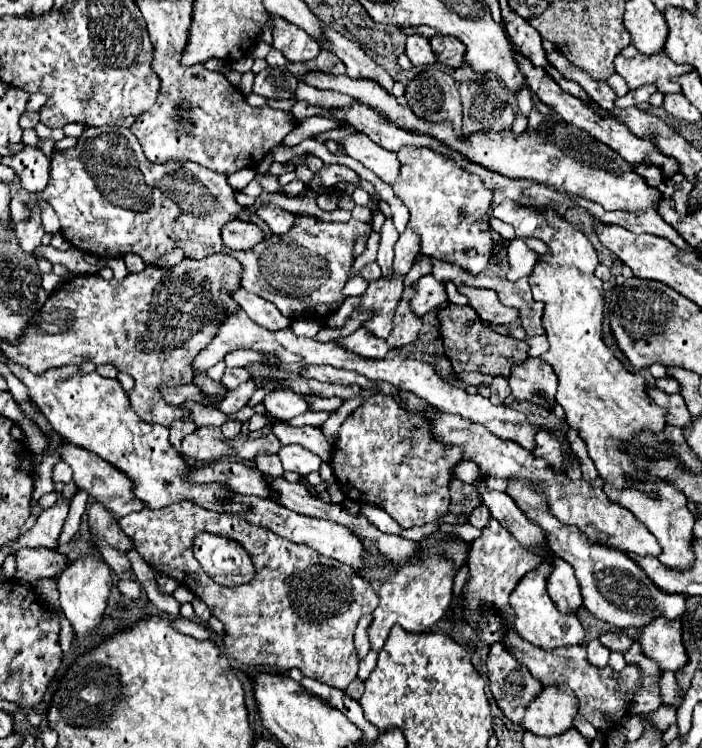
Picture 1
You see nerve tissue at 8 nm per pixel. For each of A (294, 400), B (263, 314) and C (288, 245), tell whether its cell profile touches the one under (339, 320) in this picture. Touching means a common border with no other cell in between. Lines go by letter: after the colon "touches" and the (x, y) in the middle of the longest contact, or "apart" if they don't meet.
A: apart
B: apart
C: touches (334, 311)

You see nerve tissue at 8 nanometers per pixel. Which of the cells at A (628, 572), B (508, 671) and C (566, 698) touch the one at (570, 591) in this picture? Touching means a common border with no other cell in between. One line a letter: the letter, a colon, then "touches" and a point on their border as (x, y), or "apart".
A: touches (574, 574)
B: apart
C: apart

